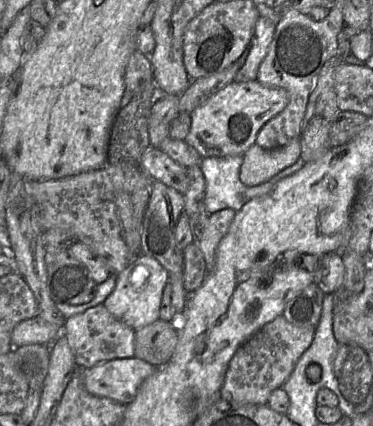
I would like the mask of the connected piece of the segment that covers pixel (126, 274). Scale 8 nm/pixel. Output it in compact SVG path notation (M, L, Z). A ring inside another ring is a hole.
M139 254L116 277L116 286L103 305L117 319L138 330L159 319L162 292L169 272L153 257Z

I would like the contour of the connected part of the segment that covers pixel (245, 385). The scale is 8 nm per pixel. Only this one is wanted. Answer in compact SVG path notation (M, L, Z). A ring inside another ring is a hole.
M283 316L266 323L235 352L221 388L221 398L237 405L268 403L271 393L281 388L297 361L311 345L316 327L297 327Z

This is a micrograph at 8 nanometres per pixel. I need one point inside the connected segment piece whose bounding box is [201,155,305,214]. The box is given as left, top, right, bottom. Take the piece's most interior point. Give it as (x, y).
(223, 188)

